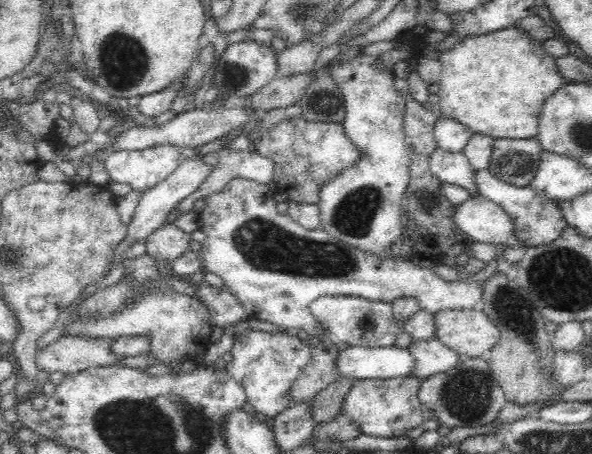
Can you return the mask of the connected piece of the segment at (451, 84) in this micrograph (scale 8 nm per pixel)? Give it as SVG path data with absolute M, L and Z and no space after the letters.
M510 26L483 34L467 36L441 53L441 75L437 81L440 97L438 113L450 115L475 134L492 138L531 139L538 135L538 119L545 101L566 83L558 70L556 59L544 50L542 41L531 37L524 29Z

